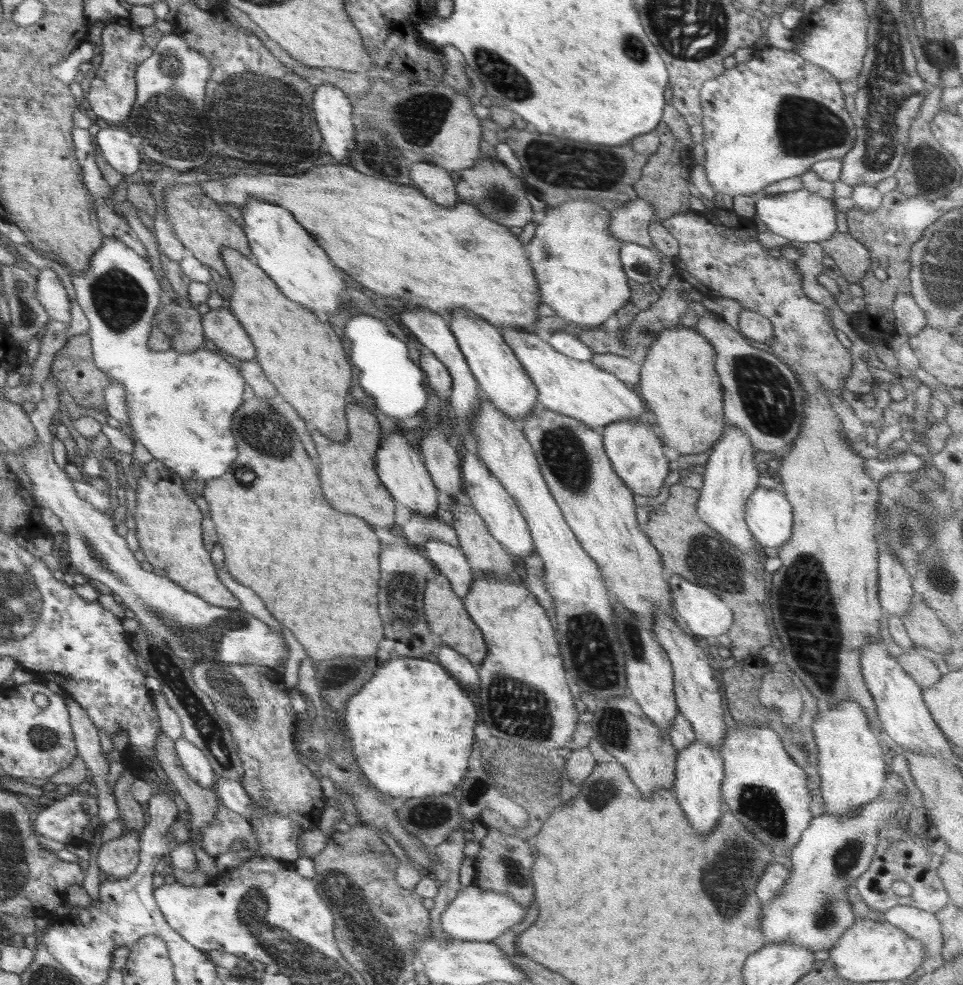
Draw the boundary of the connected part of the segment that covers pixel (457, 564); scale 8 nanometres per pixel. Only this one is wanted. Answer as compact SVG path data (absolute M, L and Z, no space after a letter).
M430 539L424 544L423 553L433 562L435 568L450 581L452 590L459 597L469 593L472 580L476 575L460 548L441 540Z

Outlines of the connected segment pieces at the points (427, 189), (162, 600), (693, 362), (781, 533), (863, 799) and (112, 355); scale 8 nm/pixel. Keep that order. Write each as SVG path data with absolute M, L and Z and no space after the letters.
M430 163L414 164L410 168L412 186L416 186L426 198L442 206L454 206L458 202L450 172Z
M46 380L42 384L42 390L44 396L41 403L36 404L35 410L28 414L39 433L36 443L15 455L24 464L32 481L32 496L37 504L50 508L67 530L64 535L70 551L67 563L71 570L108 586L121 604L134 612L142 632L146 632L148 636L162 637L174 656L186 664L186 668L196 666L196 662L200 660L215 660L274 669L288 650L282 636L270 632L266 623L262 624L259 618L242 608L224 608L210 604L197 593L188 592L168 577L158 576L153 570L144 572L138 560L134 560L132 552L128 550L126 540L116 534L112 522L113 512L100 512L76 494L70 478L54 464L50 450L52 434L48 426L58 410L58 388L54 382Z
M679 324L666 328L657 336L646 354L641 356L640 394L646 400L646 407L651 411L652 424L659 432L664 446L674 448L680 454L700 454L709 452L723 435L726 425L723 413L723 386L715 371L715 348L696 329Z
M758 485L746 501L745 521L761 548L778 549L790 538L793 508L782 489Z
M856 702L836 704L828 712L819 712L811 729L818 747L819 798L823 801L825 813L850 816L882 794L889 769L878 737Z
M105 238L104 246L100 247L98 251L92 255L89 269L81 274L73 274L69 272L72 284L76 293L76 301L80 305L82 312L89 320L89 336L91 337L92 348L94 349L95 363L102 372L105 373L108 382L121 382L124 385L126 391L125 401L128 409L129 426L136 435L140 444L154 456L156 460L163 462L170 467L173 471L179 473L184 480L199 480L207 481L210 479L218 478L222 476L228 467L232 464L232 461L238 456L238 449L234 439L234 435L231 431L233 414L237 411L237 408L245 401L248 396L247 384L245 378L240 374L237 367L228 363L218 353L213 353L205 346L200 347L191 353L178 352L177 350L170 349L164 352L156 351L150 347L149 336L151 333L152 317L157 312L159 305L163 298L163 290L160 288L160 283L152 270L151 264L148 259L142 258L135 250L126 246L123 242L117 240L117 238Z

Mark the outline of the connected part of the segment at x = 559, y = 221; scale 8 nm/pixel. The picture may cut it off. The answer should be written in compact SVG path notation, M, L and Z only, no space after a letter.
M588 200L568 201L548 207L537 222L534 238L526 244L532 272L536 275L540 302L550 306L556 315L570 324L598 328L630 299L631 291L627 283L629 278L621 263L621 246L624 242L610 234L609 219L609 211Z

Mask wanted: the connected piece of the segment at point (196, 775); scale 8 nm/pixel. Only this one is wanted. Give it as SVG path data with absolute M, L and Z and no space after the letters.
M184 738L175 741L175 749L184 771L188 773L190 779L202 788L212 790L216 775L206 755L196 748L195 744Z

